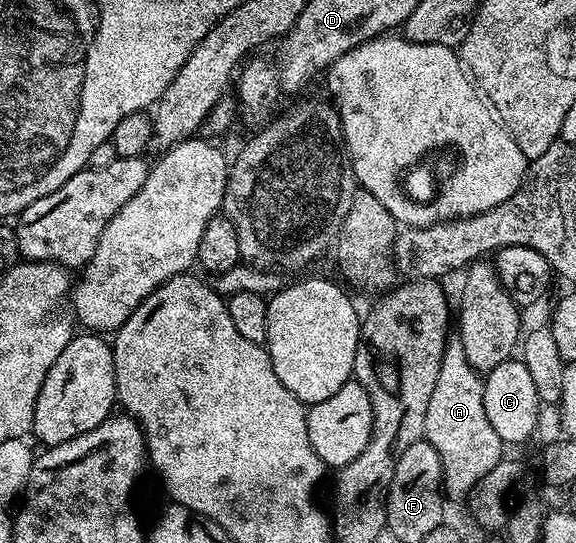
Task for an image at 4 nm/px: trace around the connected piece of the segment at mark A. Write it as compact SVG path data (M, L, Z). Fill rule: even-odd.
M457 340L448 341L443 353L441 372L437 372L437 388L429 396L429 412L425 412L425 441L439 453L443 469L442 493L448 499L466 499L484 474L504 461L505 443L497 436L489 416L485 416L483 378L465 358L465 348Z

